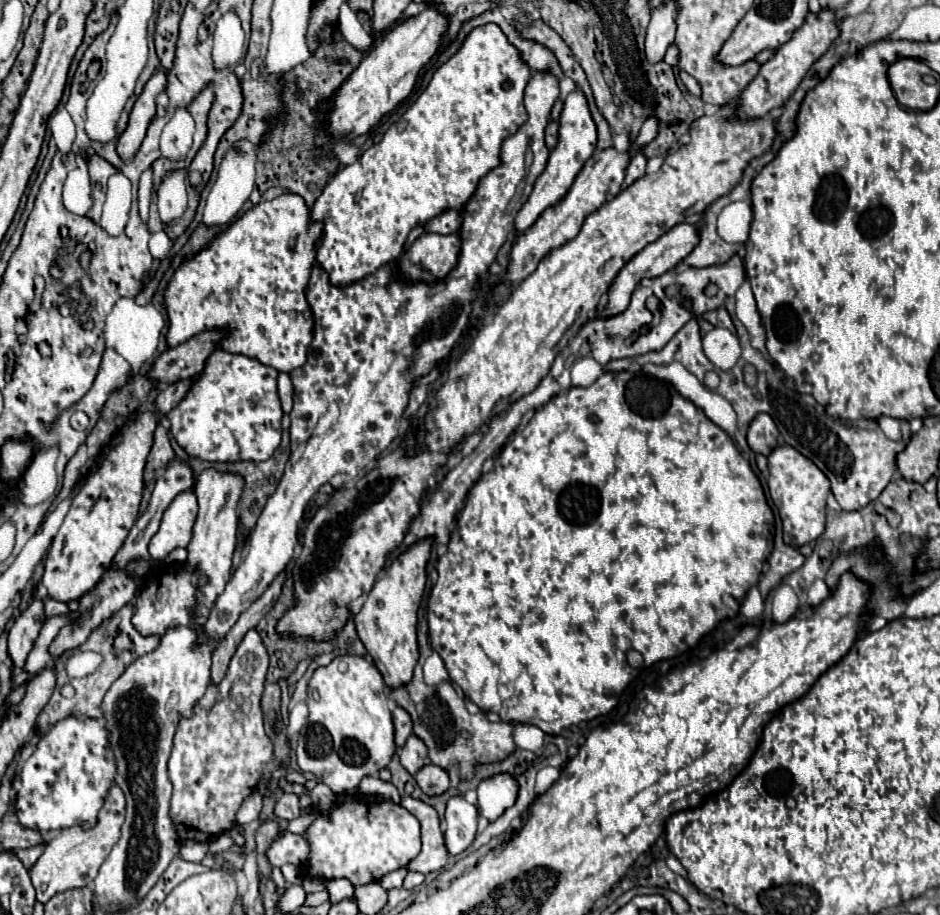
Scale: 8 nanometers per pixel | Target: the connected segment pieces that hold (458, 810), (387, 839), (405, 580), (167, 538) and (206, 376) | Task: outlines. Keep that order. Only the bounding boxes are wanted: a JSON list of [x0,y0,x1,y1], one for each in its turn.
[[446,795,480,855],[302,797,420,887],[354,537,434,687],[150,493,198,561],[168,351,282,463]]

